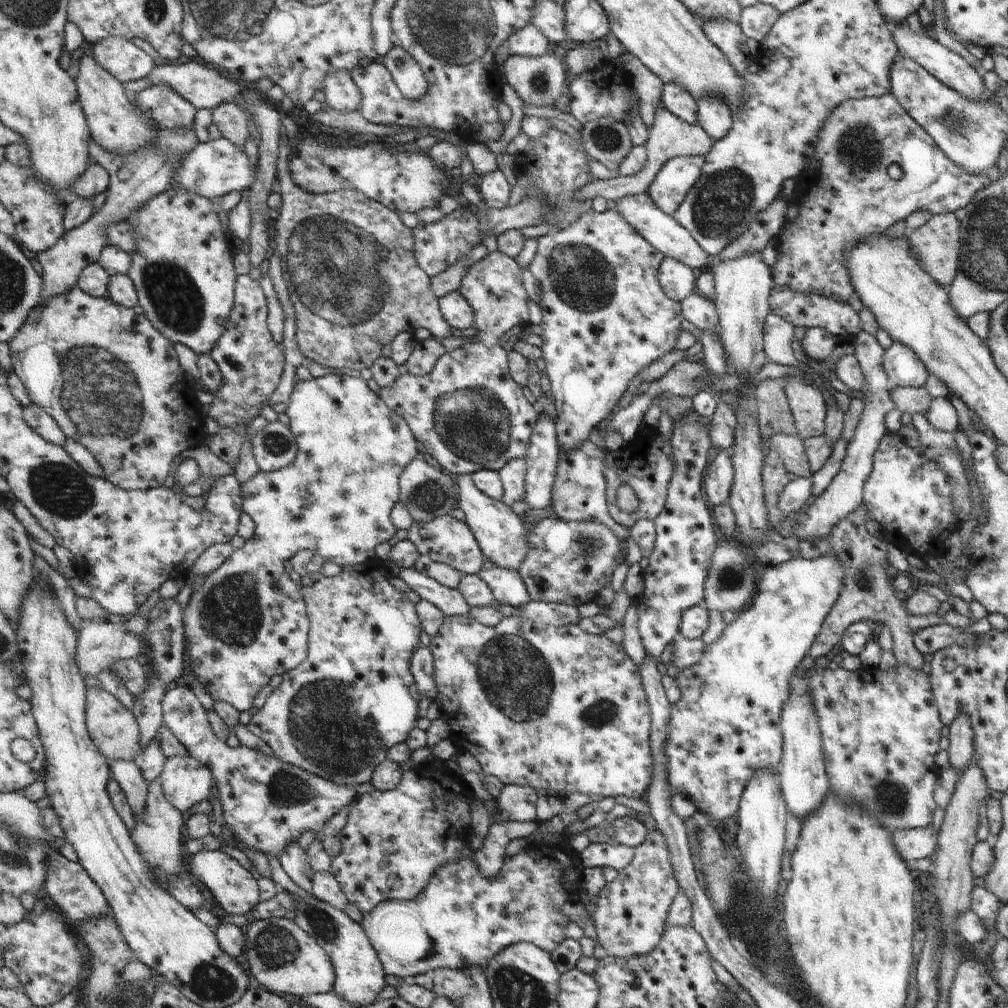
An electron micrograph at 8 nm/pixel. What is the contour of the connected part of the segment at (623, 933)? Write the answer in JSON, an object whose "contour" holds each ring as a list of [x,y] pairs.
{"contour":[[[657,828],[649,830],[643,844],[635,848],[631,862],[617,874],[617,880],[605,884],[599,890],[599,896],[593,902],[593,910],[589,912],[589,916],[597,932],[595,938],[599,946],[607,952],[607,956],[627,960],[635,956],[645,956],[657,946],[665,930],[669,906],[679,890],[669,858],[671,852],[665,836]]]}

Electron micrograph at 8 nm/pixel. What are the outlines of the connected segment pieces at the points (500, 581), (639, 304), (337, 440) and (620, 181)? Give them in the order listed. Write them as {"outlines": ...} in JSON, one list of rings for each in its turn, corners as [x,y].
{"outlines":[[[[493,566],[489,570],[481,570],[477,576],[483,578],[489,584],[489,588],[495,592],[499,602],[503,602],[507,606],[521,608],[533,600],[527,590],[527,584],[523,582],[521,572],[517,572],[517,570]]],[[[609,206],[607,210],[603,212],[587,212],[587,214],[581,214],[577,218],[575,224],[567,226],[567,230],[559,230],[559,232],[547,232],[547,236],[541,236],[539,238],[539,252],[529,268],[529,272],[533,274],[535,282],[539,282],[539,298],[541,298],[541,310],[543,310],[543,320],[541,320],[541,352],[543,352],[543,368],[549,376],[549,382],[551,382],[551,394],[557,402],[557,410],[559,410],[559,416],[557,416],[557,436],[559,436],[559,444],[563,448],[573,448],[575,444],[581,444],[583,440],[587,440],[593,430],[595,424],[599,424],[605,416],[609,416],[607,412],[615,406],[615,402],[619,400],[619,396],[625,392],[627,384],[649,364],[653,364],[655,360],[659,360],[663,354],[671,352],[675,348],[675,340],[677,336],[681,334],[681,328],[679,324],[685,320],[683,318],[683,310],[681,310],[681,302],[675,302],[671,300],[665,292],[663,292],[663,286],[659,284],[657,280],[657,272],[659,272],[659,264],[665,256],[661,252],[657,252],[645,238],[641,238],[621,216],[619,212]]],[[[329,374],[325,378],[311,378],[311,380],[293,380],[293,392],[289,398],[289,406],[285,410],[285,414],[289,416],[289,428],[295,432],[295,440],[299,446],[299,454],[295,458],[295,464],[291,464],[285,470],[279,472],[259,472],[253,480],[249,480],[243,486],[243,510],[245,514],[249,514],[255,524],[257,524],[257,534],[255,538],[251,538],[247,542],[247,546],[243,550],[233,552],[215,572],[211,572],[207,576],[207,582],[201,590],[197,590],[195,594],[191,594],[191,602],[187,604],[185,610],[185,630],[187,630],[187,644],[189,644],[189,652],[191,652],[191,668],[195,670],[199,682],[207,688],[207,692],[211,694],[211,698],[215,702],[229,702],[233,704],[237,710],[247,710],[253,712],[253,700],[255,696],[261,692],[261,688],[265,684],[271,682],[273,676],[285,676],[289,670],[297,670],[307,658],[309,658],[309,640],[311,640],[311,618],[307,614],[307,602],[305,602],[305,594],[303,590],[299,590],[293,580],[289,578],[289,574],[285,572],[285,562],[293,560],[299,552],[305,550],[313,550],[321,556],[325,556],[329,562],[339,564],[341,568],[355,568],[355,566],[363,566],[371,560],[375,560],[375,548],[383,542],[389,542],[395,534],[397,534],[397,526],[391,520],[391,514],[395,510],[395,506],[401,502],[401,476],[407,470],[407,466],[411,462],[415,462],[417,458],[421,458],[419,454],[419,438],[415,438],[415,432],[411,430],[411,424],[399,416],[395,410],[391,410],[391,406],[379,396],[375,394],[369,384],[363,378],[351,378],[345,374]]],[[[659,104],[659,108],[655,110],[653,114],[653,124],[649,128],[649,138],[645,142],[645,150],[647,150],[647,162],[645,162],[645,168],[631,176],[631,178],[625,178],[625,176],[617,176],[617,178],[607,178],[607,180],[591,180],[587,186],[579,188],[573,192],[573,200],[575,202],[585,202],[585,200],[593,200],[597,196],[601,196],[605,202],[613,202],[613,200],[619,200],[619,198],[627,198],[631,194],[643,194],[645,188],[653,182],[653,176],[661,170],[661,166],[673,158],[679,158],[679,156],[707,156],[711,152],[711,146],[713,146],[713,140],[711,136],[707,136],[707,132],[701,128],[701,126],[691,126],[687,122],[683,122],[681,118],[677,118],[675,114],[671,114],[667,108],[663,108]]]]}

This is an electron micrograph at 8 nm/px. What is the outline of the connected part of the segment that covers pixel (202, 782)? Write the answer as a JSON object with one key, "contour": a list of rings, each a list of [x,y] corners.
{"contour":[[[171,758],[159,776],[167,800],[181,812],[209,800],[215,788],[215,774],[199,758]]]}

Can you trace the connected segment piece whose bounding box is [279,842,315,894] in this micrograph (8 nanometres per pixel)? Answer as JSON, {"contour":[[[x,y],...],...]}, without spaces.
{"contour":[[[299,842],[287,846],[287,850],[279,856],[279,862],[281,862],[285,874],[291,878],[291,882],[295,882],[307,894],[313,892],[313,888],[315,888],[313,886],[315,870],[311,866],[311,858],[309,858],[307,850],[303,850],[299,846]]]}

